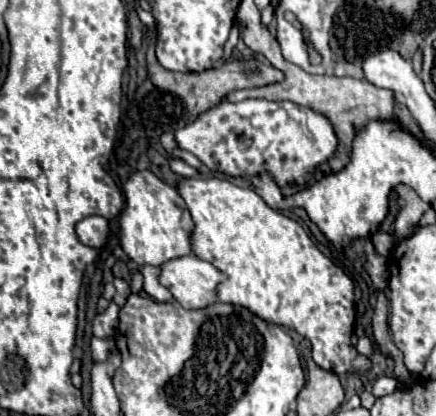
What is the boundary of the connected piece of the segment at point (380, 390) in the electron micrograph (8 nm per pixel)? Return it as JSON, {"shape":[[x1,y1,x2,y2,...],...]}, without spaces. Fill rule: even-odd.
{"shape":[[382,376,382,378,378,378,378,380,374,382,372,394,374,394,376,398,380,398,380,396,386,396,386,394,392,394,396,388,398,388,398,380,396,380,396,378,392,378,392,376]]}

